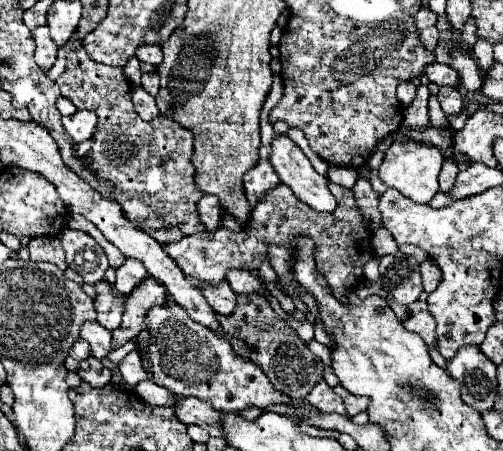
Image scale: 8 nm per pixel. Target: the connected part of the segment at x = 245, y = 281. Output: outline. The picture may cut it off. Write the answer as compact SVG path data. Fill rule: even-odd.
M231 270L227 272L227 282L237 294L265 294L265 284L249 272Z

